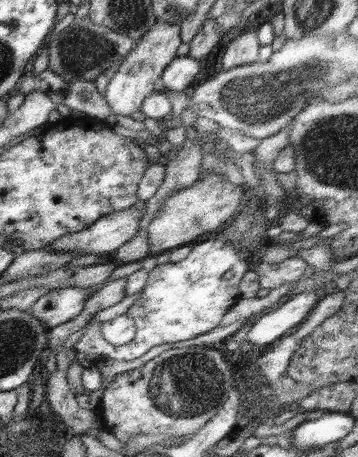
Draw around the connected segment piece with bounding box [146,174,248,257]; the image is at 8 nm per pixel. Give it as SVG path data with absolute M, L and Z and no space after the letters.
M201 174L201 178L191 188L170 196L146 228L150 243L149 257L157 257L165 251L172 252L178 246L190 245L190 242L196 240L196 236L202 236L204 232L222 229L238 212L242 194L248 194L242 187L231 184L226 178L216 174Z

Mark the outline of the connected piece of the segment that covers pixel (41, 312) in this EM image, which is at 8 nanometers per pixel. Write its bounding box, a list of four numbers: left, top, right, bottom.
[28,288,88,328]

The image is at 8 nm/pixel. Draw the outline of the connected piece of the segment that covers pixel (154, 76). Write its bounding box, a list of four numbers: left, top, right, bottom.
[104,20,182,117]

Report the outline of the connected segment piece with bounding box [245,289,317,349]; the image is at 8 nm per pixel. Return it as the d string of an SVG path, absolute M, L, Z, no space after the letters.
M303 291L288 299L278 309L262 315L248 330L245 340L259 348L271 346L276 340L308 318L310 311L316 307L316 291Z

